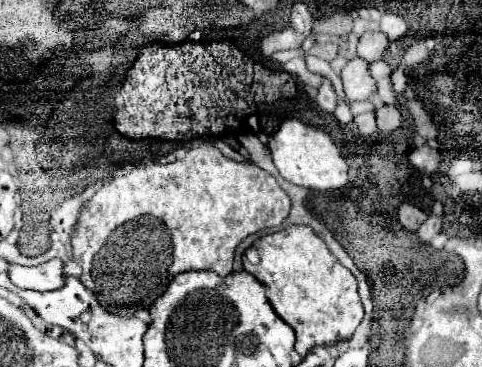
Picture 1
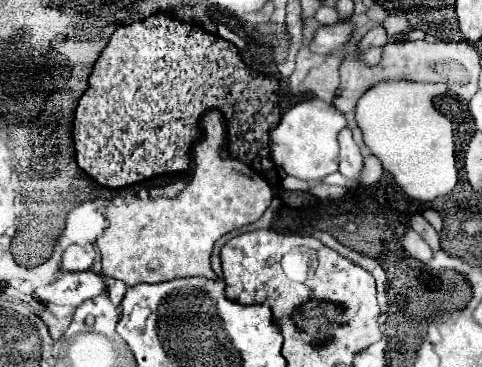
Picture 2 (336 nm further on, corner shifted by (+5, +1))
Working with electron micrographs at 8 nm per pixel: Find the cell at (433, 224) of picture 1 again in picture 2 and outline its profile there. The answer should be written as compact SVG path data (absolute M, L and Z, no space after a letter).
M408 231L406 235L404 235L404 239L402 239L402 245L404 245L404 251L410 255L410 257L414 257L414 259L418 259L418 261L422 261L422 263L428 263L430 259L432 259L432 249L420 239L420 235L416 235L416 231Z

